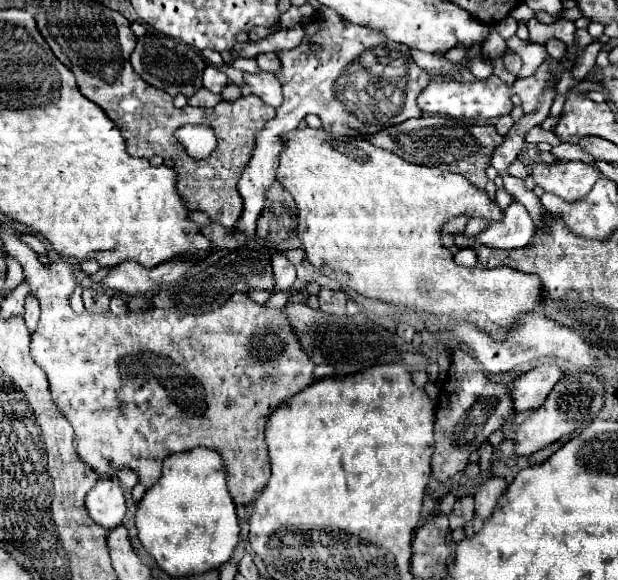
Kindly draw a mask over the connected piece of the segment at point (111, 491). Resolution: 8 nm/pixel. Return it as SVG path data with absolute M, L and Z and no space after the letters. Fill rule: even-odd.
M100 478L86 496L86 508L96 524L112 530L122 524L122 518L126 514L126 498L118 482Z

